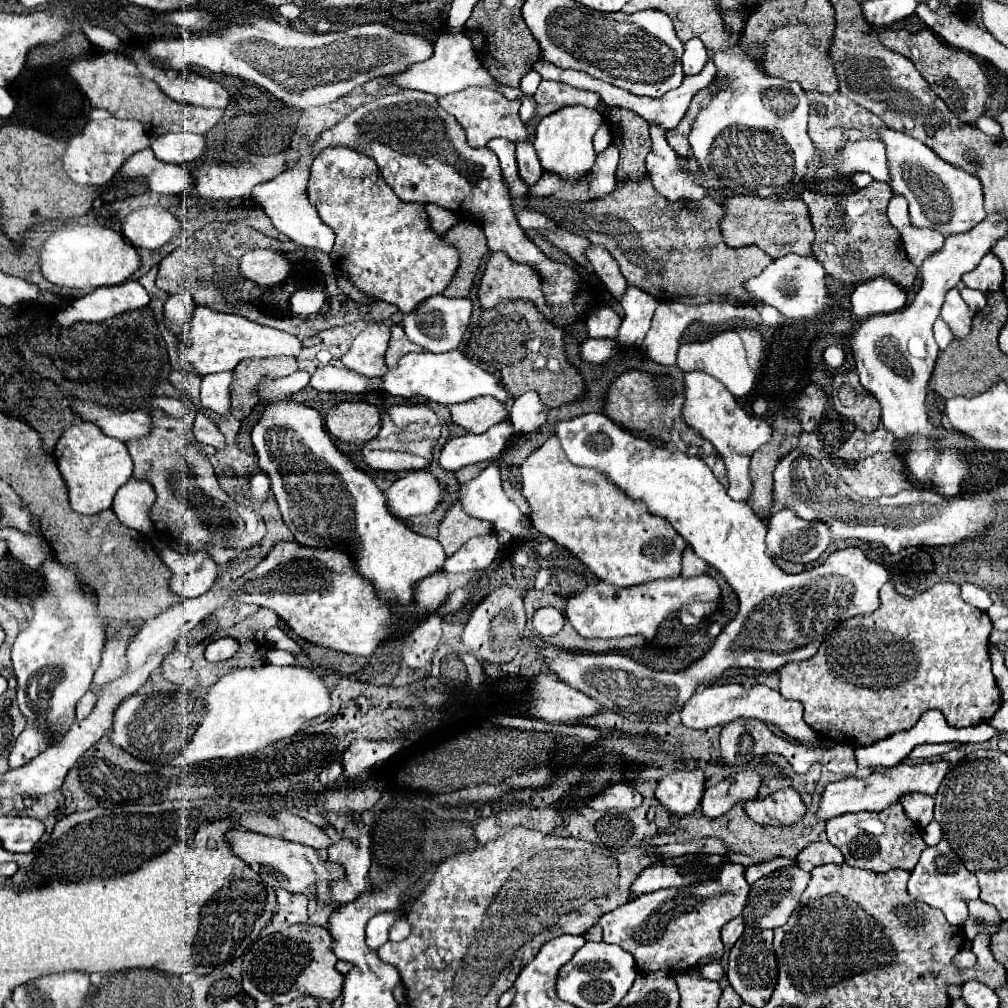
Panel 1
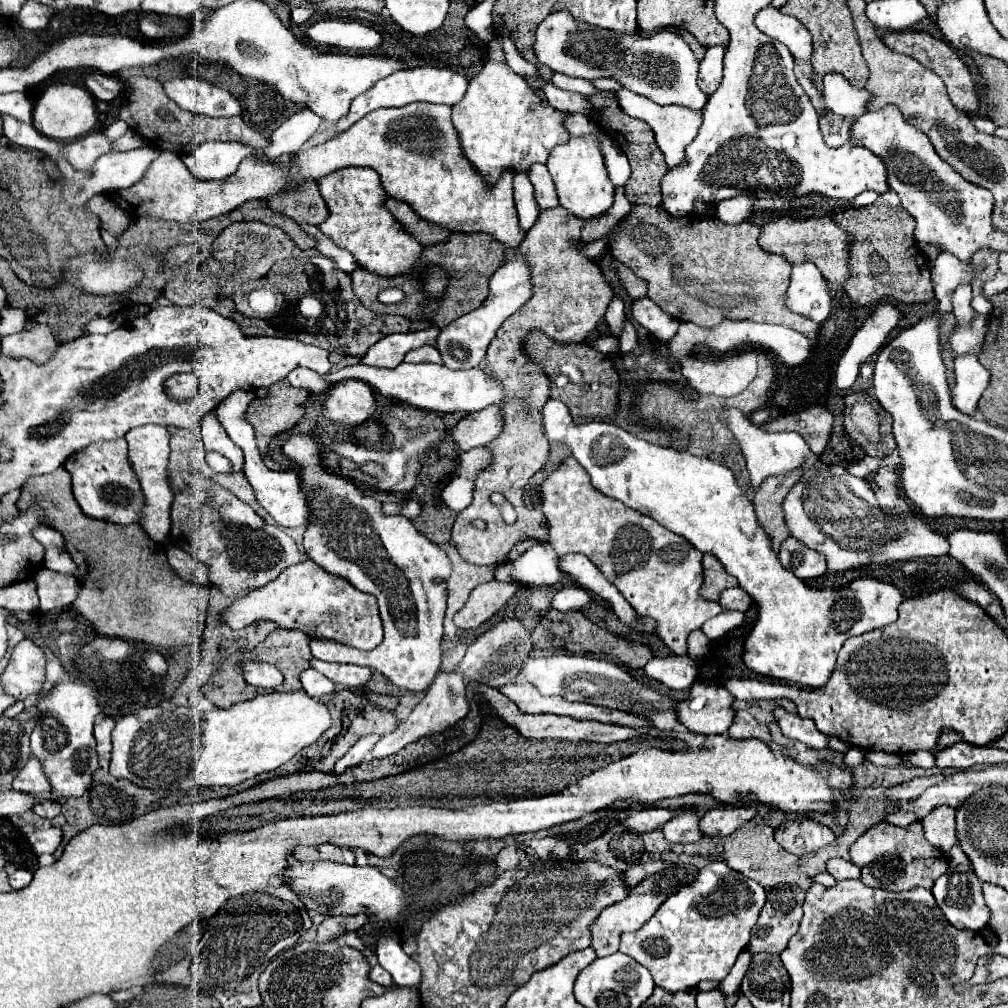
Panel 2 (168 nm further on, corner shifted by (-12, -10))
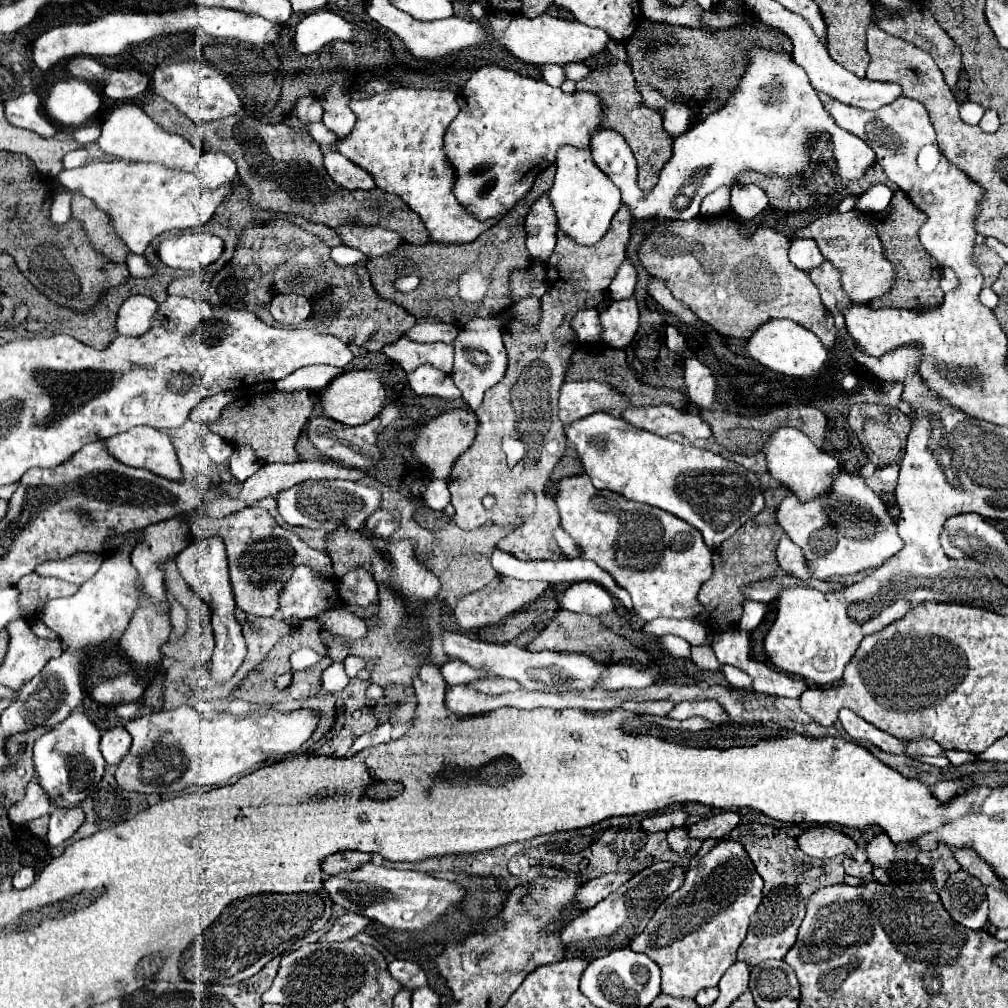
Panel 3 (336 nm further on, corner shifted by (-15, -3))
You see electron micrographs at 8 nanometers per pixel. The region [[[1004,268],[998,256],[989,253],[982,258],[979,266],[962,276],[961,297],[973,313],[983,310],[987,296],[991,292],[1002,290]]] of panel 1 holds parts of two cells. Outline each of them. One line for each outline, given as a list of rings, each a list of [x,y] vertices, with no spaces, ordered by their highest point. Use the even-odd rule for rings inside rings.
[[[989,253],[982,258],[979,266],[971,270],[971,272],[966,272],[962,276],[962,286],[967,288],[972,288],[976,290],[981,290],[987,296],[991,292],[997,292],[997,290],[1002,290],[1004,282],[1004,268],[1001,260],[998,256]]]
[[[961,286],[960,293],[973,313],[977,313],[978,310],[983,310],[983,308],[985,308],[987,295],[984,292],[981,292],[981,290]]]

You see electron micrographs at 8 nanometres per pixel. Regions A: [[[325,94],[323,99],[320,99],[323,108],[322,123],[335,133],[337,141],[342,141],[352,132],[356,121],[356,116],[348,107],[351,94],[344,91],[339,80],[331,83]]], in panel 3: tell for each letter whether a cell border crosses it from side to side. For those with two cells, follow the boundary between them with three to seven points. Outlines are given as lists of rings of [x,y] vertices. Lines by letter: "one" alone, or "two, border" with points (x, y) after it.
A: one

